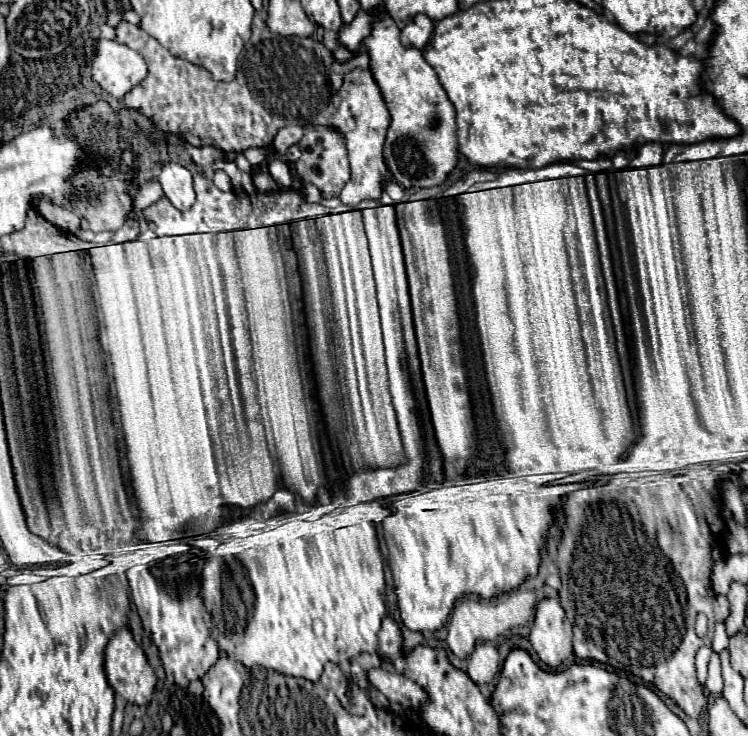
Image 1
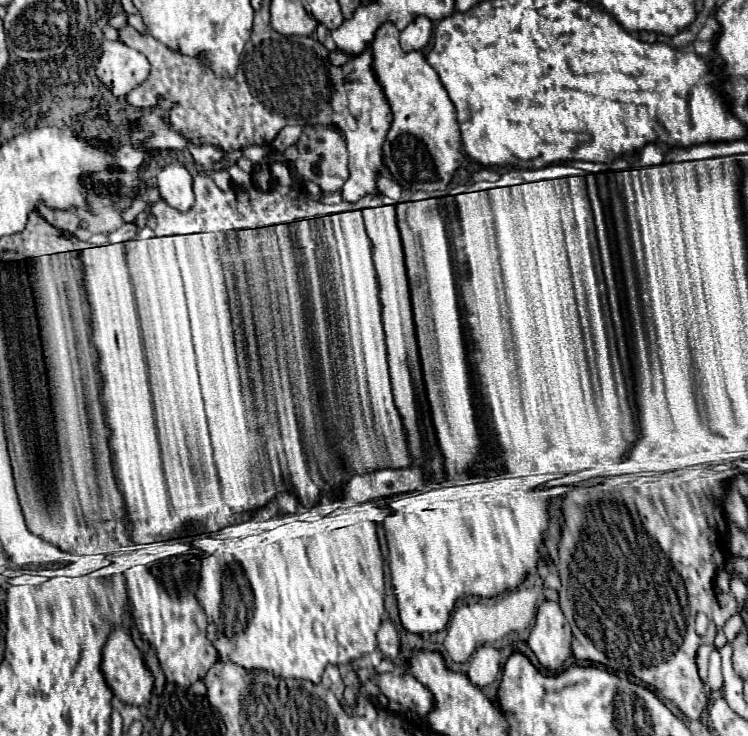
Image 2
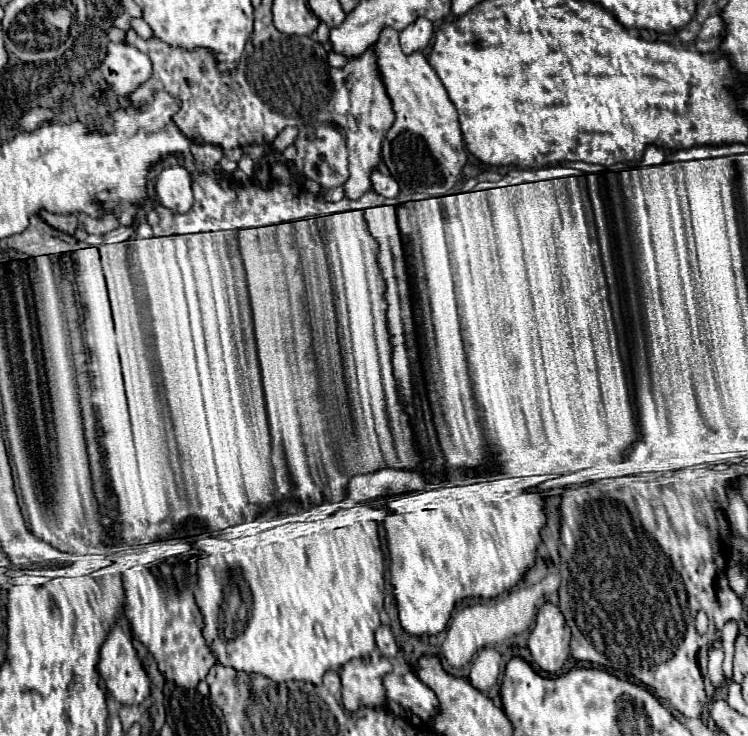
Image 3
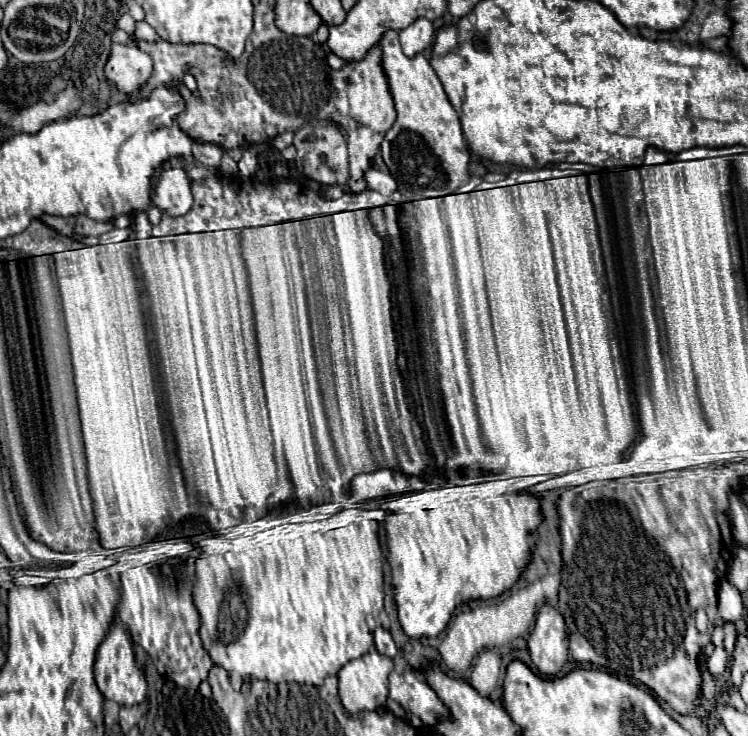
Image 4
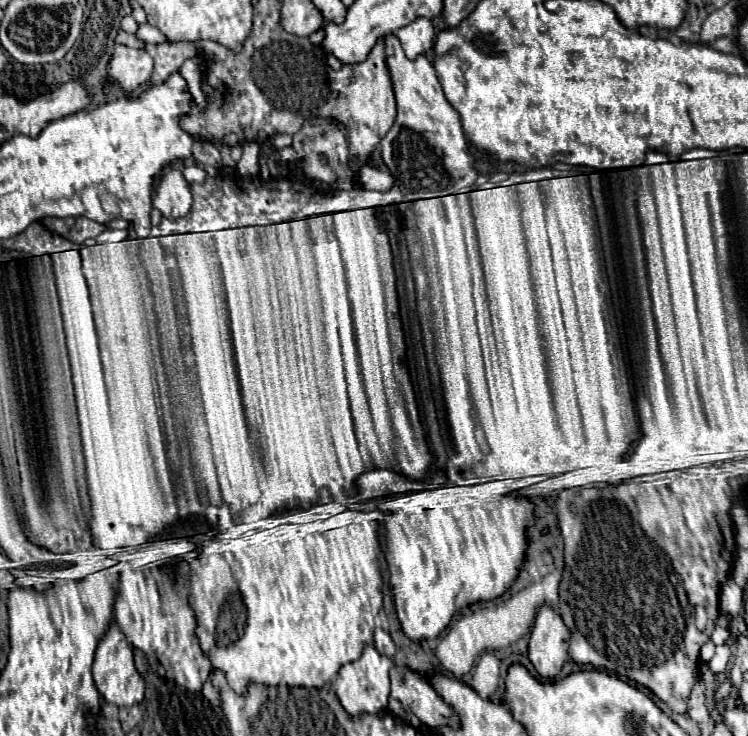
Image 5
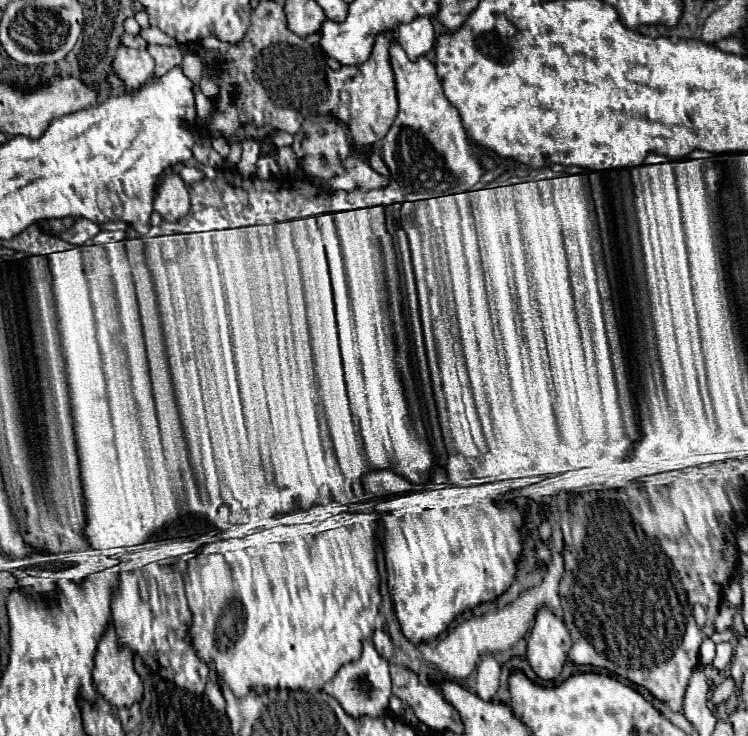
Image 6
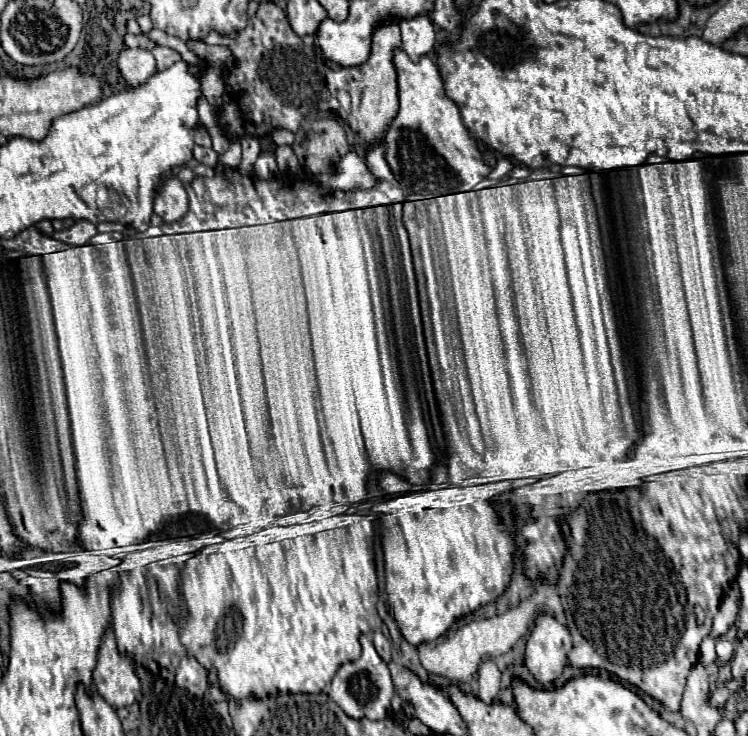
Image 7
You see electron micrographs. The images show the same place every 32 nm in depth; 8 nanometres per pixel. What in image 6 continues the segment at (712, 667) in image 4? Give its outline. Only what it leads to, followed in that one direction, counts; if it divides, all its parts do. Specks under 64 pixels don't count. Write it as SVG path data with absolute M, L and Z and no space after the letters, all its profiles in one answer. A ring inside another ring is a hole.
M720 642L716 644L716 658L714 658L714 668L724 670L732 660L732 644L730 642Z

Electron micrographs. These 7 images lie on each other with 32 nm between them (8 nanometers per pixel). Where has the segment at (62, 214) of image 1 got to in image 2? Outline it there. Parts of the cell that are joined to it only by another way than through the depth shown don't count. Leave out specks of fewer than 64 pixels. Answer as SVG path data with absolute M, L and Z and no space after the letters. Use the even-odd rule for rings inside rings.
M40 204L38 212L40 212L40 216L48 224L52 224L54 228L60 228L62 232L68 232L68 234L74 234L76 228L78 228L78 224L80 224L76 212L72 212L72 210L66 210L66 212L62 212L62 210L50 210L44 204Z

